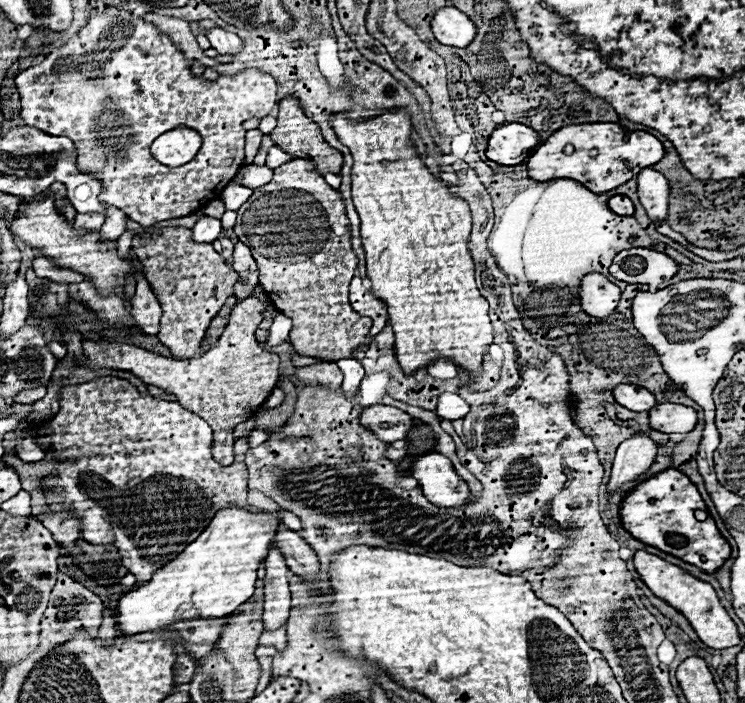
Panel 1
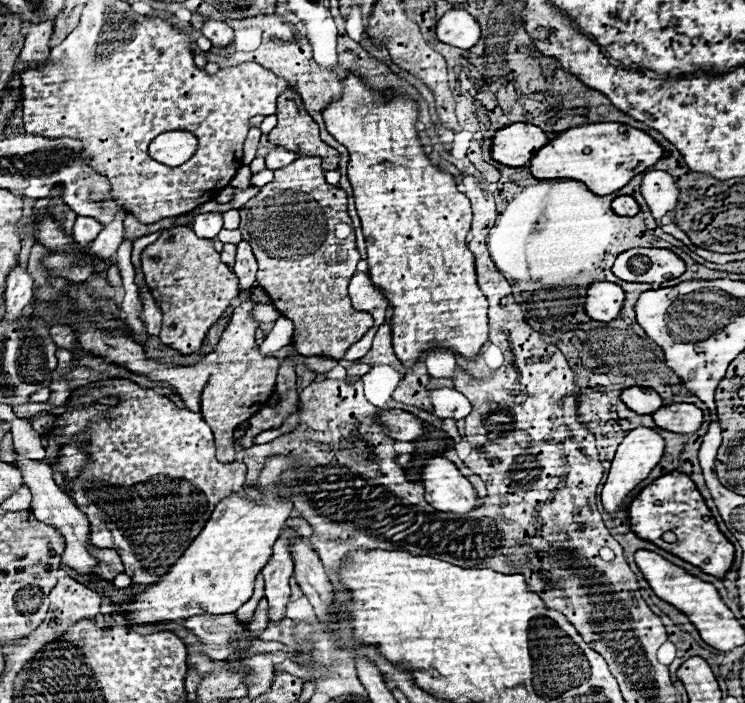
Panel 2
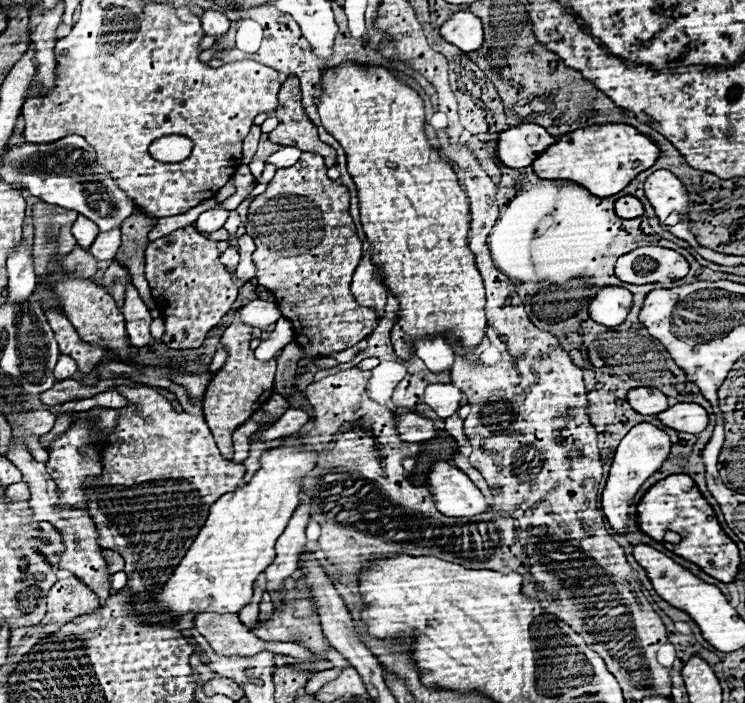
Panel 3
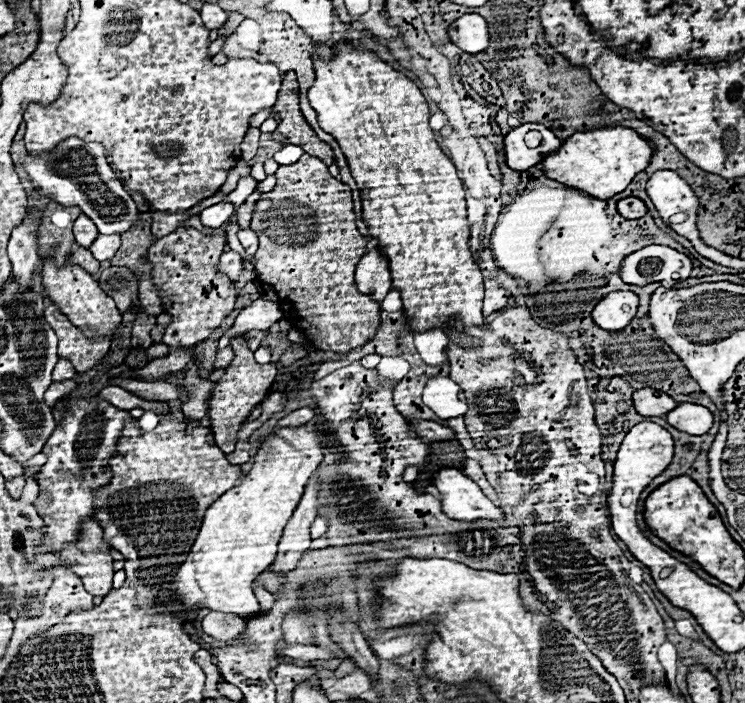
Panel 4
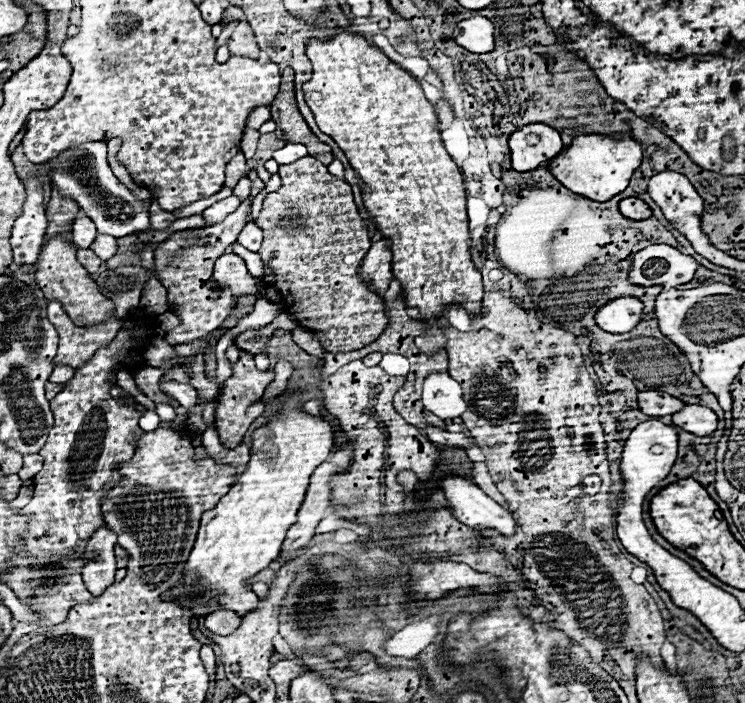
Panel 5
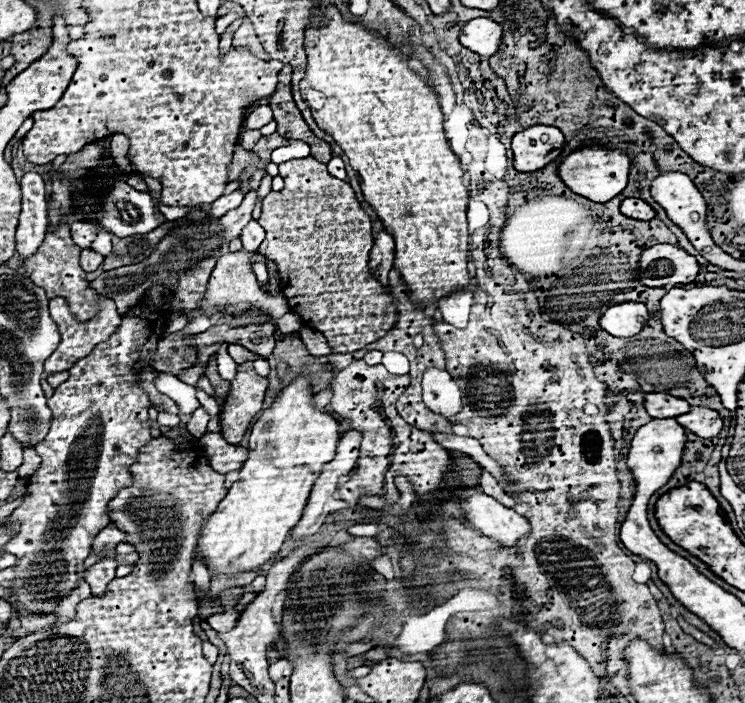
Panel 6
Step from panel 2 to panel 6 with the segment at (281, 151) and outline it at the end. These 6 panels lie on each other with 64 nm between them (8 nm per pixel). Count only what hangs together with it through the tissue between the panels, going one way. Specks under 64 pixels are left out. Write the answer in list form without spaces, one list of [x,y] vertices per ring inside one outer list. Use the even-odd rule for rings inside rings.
[[[288,140],[286,146],[280,146],[272,152],[272,162],[274,164],[282,164],[282,162],[288,162],[288,160],[294,160],[294,158],[306,158],[310,156],[310,146],[306,142],[300,142],[300,140]]]

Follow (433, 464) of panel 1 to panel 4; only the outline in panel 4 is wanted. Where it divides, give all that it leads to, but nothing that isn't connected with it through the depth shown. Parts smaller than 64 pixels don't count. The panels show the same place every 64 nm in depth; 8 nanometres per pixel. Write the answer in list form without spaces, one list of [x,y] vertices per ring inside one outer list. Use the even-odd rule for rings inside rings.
[[[442,468],[436,478],[434,486],[442,494],[442,510],[462,522],[476,522],[476,520],[492,520],[492,522],[506,522],[504,512],[472,482],[466,474],[456,468]]]

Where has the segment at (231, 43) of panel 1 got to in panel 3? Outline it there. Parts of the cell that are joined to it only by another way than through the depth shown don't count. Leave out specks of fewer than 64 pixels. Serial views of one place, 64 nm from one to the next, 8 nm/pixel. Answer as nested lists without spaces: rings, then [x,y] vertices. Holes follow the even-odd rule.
[[[204,10],[204,16],[202,16],[202,28],[208,36],[214,36],[214,38],[220,38],[228,32],[230,28],[230,20],[222,14],[222,12],[216,12],[216,10]]]

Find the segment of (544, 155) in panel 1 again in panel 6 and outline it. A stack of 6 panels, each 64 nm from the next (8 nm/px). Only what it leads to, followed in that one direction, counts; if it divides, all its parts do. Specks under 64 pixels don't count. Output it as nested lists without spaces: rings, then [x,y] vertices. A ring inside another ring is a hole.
[[[586,144],[584,148],[572,152],[564,162],[560,164],[560,178],[566,182],[566,186],[592,200],[592,202],[608,202],[614,196],[618,196],[626,184],[628,184],[628,170],[630,170],[630,158],[624,152],[610,152],[604,148],[598,148],[594,144]]]

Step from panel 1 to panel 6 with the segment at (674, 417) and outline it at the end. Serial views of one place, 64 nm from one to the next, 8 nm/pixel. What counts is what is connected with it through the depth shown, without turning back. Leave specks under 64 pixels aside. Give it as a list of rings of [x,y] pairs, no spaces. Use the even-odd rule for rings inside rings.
[[[690,408],[692,412],[686,412],[678,416],[678,424],[688,428],[688,432],[698,434],[700,438],[716,438],[722,432],[722,418],[718,412],[710,408]]]

